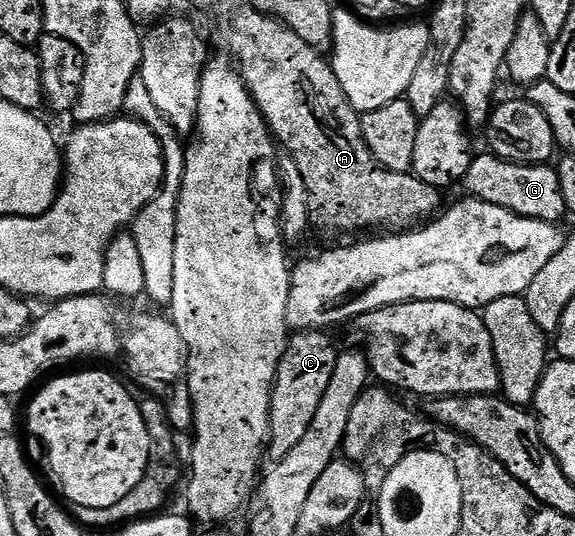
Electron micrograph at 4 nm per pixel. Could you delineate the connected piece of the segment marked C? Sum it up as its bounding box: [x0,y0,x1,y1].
[266,331,338,462]

